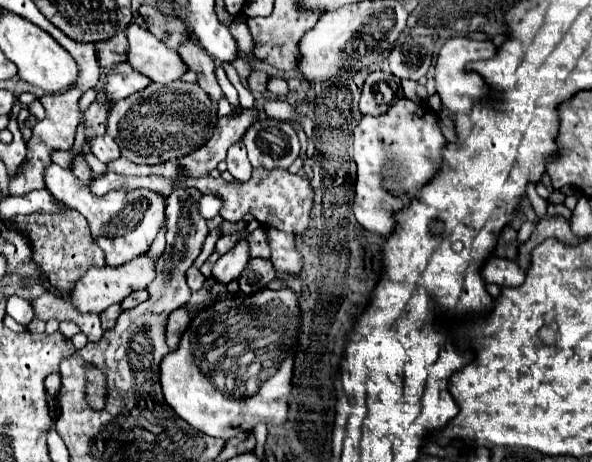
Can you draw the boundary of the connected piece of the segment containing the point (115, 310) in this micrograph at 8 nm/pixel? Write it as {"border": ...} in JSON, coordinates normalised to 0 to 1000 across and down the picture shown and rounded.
{"border":[[[193,660],[193,665],[179,669],[179,673],[169,682],[169,690],[172,690],[172,708],[176,708],[176,712],[193,708],[193,699],[196,699],[196,690],[199,690],[199,682],[203,682],[203,677],[206,677],[203,660]]]}

